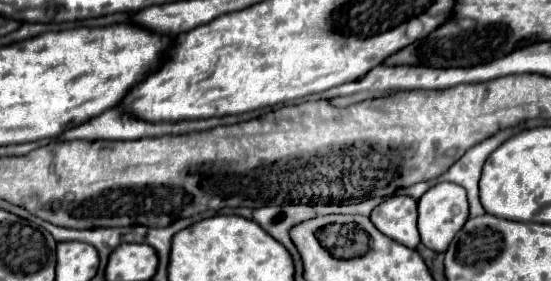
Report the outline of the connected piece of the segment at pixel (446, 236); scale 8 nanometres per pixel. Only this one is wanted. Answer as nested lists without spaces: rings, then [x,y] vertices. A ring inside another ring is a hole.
[[[452,182],[436,184],[418,200],[418,230],[422,236],[422,244],[434,252],[446,252],[446,246],[450,246],[454,234],[462,230],[466,220],[468,220],[468,198],[466,190],[458,184]]]

